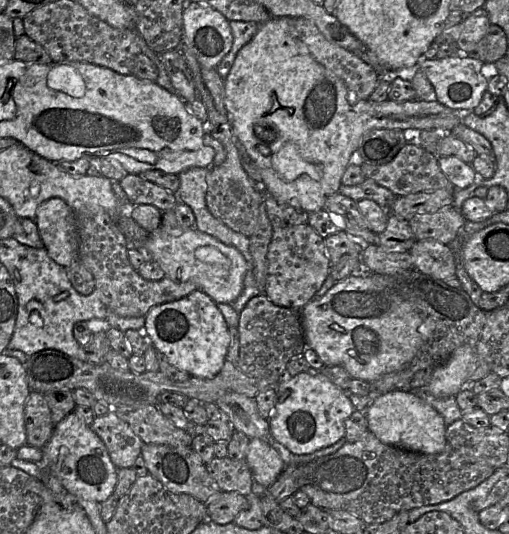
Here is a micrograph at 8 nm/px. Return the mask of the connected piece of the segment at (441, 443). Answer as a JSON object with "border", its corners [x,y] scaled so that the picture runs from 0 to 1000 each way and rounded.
{"border":[[[768,732],[747,738],[717,770],[723,807],[749,828],[798,845],[859,850],[876,833],[870,781],[813,734]]]}

